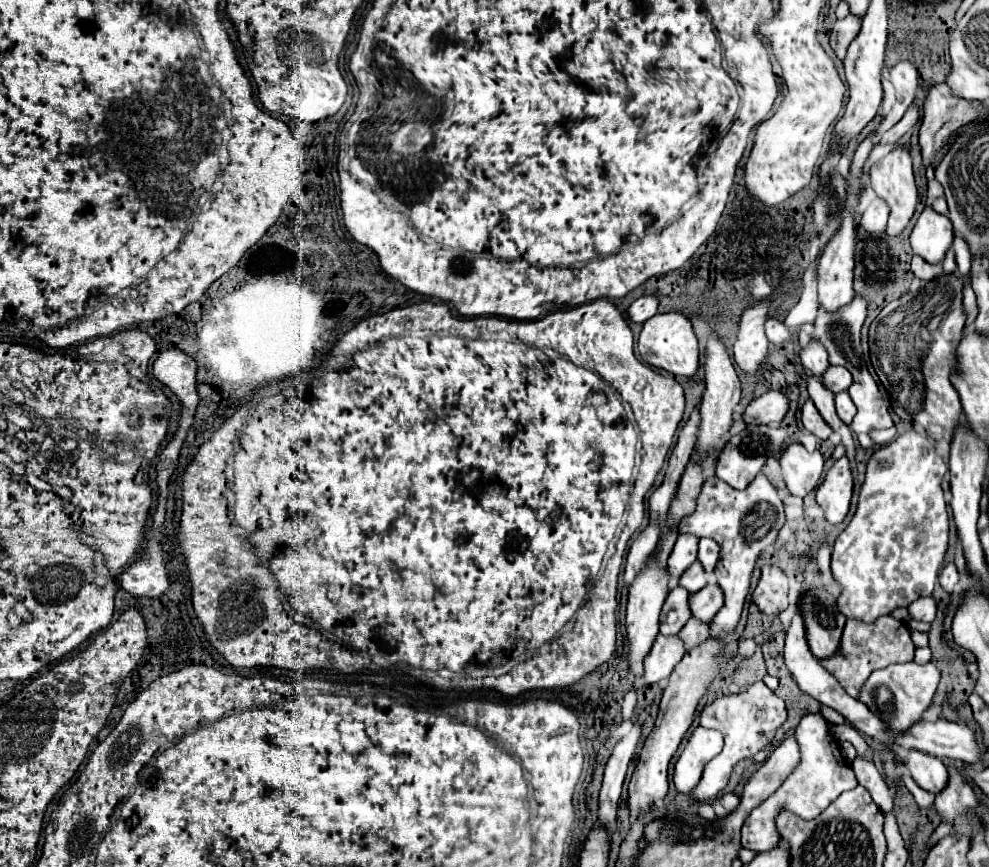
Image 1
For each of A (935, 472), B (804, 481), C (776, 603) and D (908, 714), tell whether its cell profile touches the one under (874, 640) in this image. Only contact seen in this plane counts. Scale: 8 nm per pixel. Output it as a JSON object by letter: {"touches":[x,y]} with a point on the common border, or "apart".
{"A":{"touches":[867,621]},"B":"apart","C":"apart","D":{"touches":[880,668]}}

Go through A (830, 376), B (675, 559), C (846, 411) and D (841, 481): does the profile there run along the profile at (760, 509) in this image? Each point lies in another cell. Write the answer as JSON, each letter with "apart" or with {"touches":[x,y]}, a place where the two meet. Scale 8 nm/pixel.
{"A":"apart","B":{"touches":[690,533]},"C":"apart","D":"apart"}

